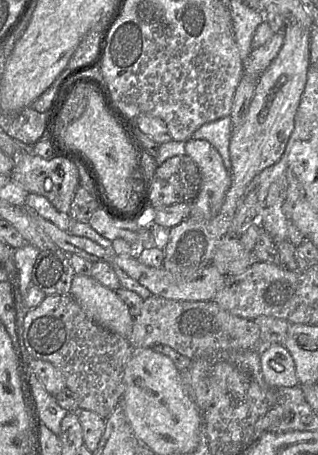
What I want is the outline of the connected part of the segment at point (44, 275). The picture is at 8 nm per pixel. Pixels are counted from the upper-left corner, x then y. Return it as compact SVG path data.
M41 250L32 268L31 284L46 295L69 294L75 275L69 262L71 254L62 250Z

